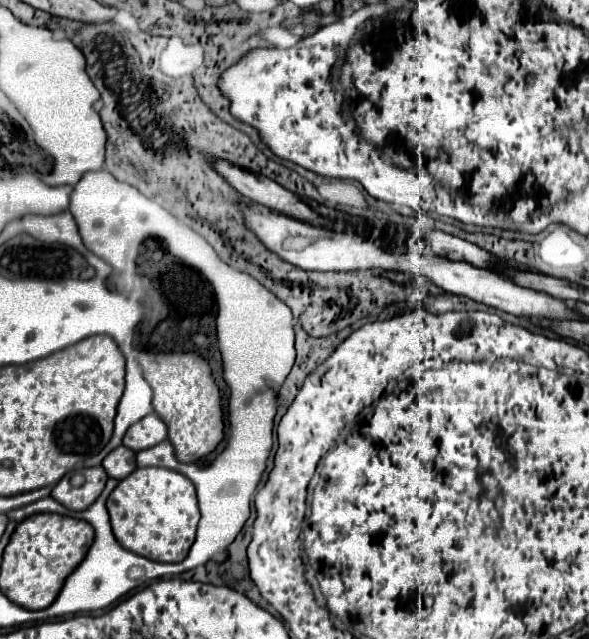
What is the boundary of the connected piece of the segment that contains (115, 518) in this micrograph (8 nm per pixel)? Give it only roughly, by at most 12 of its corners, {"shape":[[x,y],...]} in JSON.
{"shape":[[135,469],[107,499],[115,539],[179,563],[195,541],[193,483]]}

